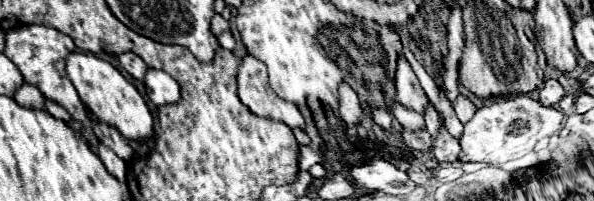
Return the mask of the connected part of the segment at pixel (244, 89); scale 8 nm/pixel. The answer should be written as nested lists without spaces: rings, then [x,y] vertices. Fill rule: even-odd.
[[[245,56],[237,74],[239,98],[241,102],[257,116],[285,122],[289,128],[305,128],[305,120],[299,108],[291,102],[281,100],[269,86],[267,66],[253,58]]]

